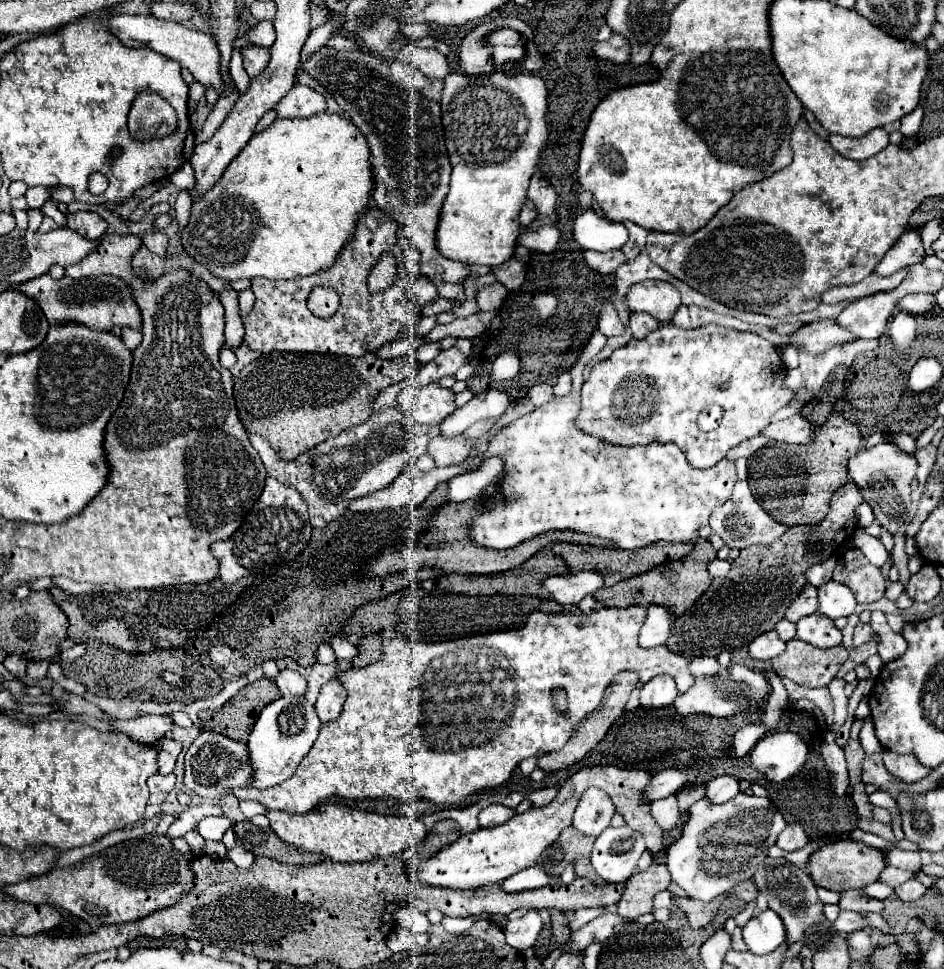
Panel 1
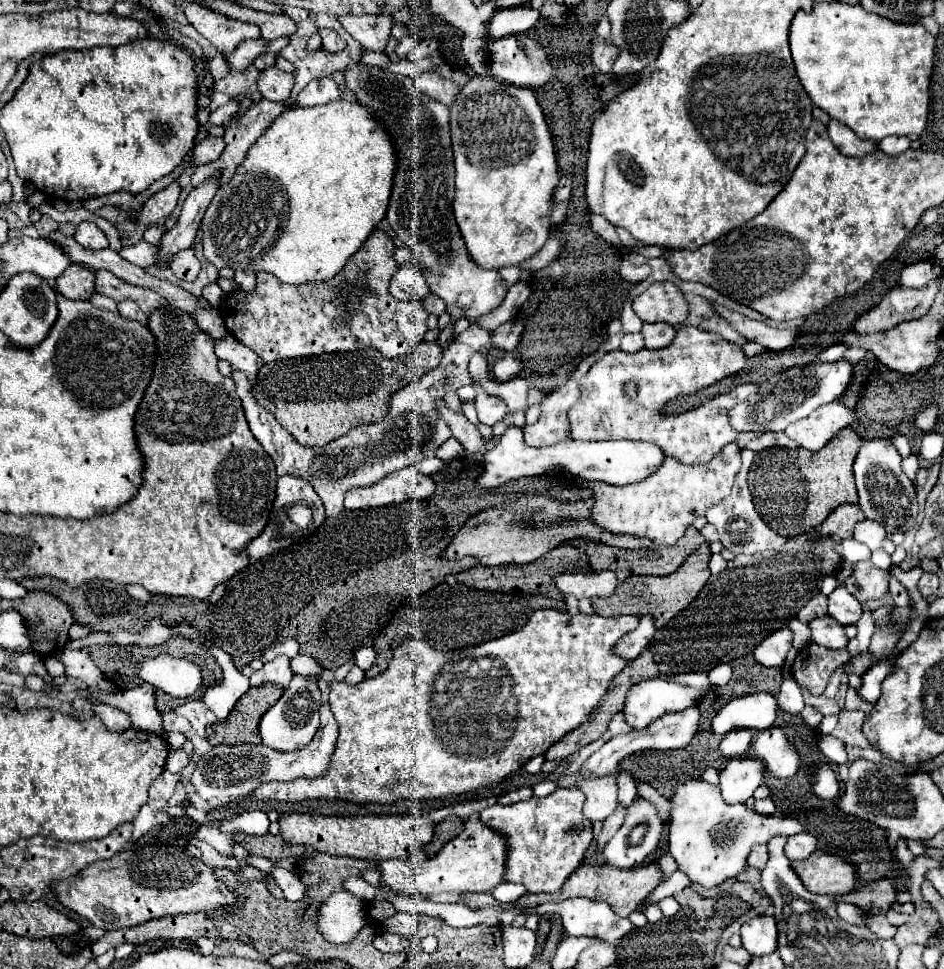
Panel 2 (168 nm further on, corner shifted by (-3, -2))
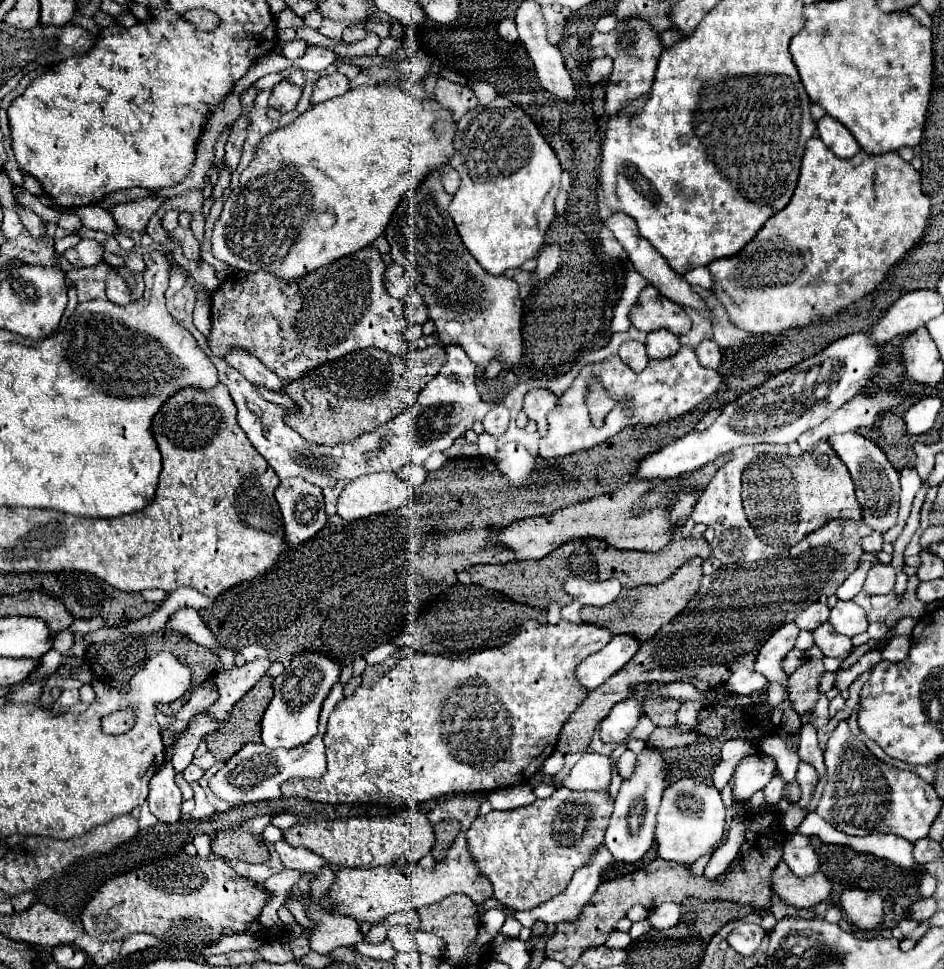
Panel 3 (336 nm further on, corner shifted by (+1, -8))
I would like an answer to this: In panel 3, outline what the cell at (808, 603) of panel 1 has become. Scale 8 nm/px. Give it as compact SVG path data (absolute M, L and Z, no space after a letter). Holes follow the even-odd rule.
M811 603L803 613L799 613L799 617L795 619L799 629L805 631L813 631L817 629L821 623L825 623L829 617L829 607L823 603Z

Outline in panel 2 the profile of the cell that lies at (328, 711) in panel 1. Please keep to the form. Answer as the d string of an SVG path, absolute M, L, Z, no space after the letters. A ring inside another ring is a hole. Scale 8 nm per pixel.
M323 703L319 709L321 715L321 727L317 735L311 741L311 747L305 747L303 751L295 753L279 753L271 751L265 745L215 745L211 753L201 755L193 777L191 785L195 793L201 799L241 799L255 787L267 783L267 781L293 781L297 777L317 777L323 775L327 769L327 763L331 759L331 753L335 751L335 741L337 741L337 723L335 717L331 715L329 703Z

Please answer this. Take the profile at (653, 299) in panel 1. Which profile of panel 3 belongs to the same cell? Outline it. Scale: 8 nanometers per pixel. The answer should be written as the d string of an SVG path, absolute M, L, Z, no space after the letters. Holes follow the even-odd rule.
M647 285L639 301L633 305L629 319L639 331L651 333L655 329L667 329L673 335L685 335L691 329L691 319L683 307L663 297L655 287Z

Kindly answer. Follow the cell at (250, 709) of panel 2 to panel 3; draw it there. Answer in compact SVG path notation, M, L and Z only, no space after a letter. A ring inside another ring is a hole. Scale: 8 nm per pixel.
M265 675L259 679L259 685L255 685L253 689L249 689L241 699L239 703L235 703L233 711L231 711L231 717L221 725L221 729L213 731L211 735L205 737L207 741L207 747L209 751L215 755L217 761L227 761L231 759L243 745L247 743L259 743L261 741L261 717L269 705L269 701L273 699L273 687L271 687L271 677Z

